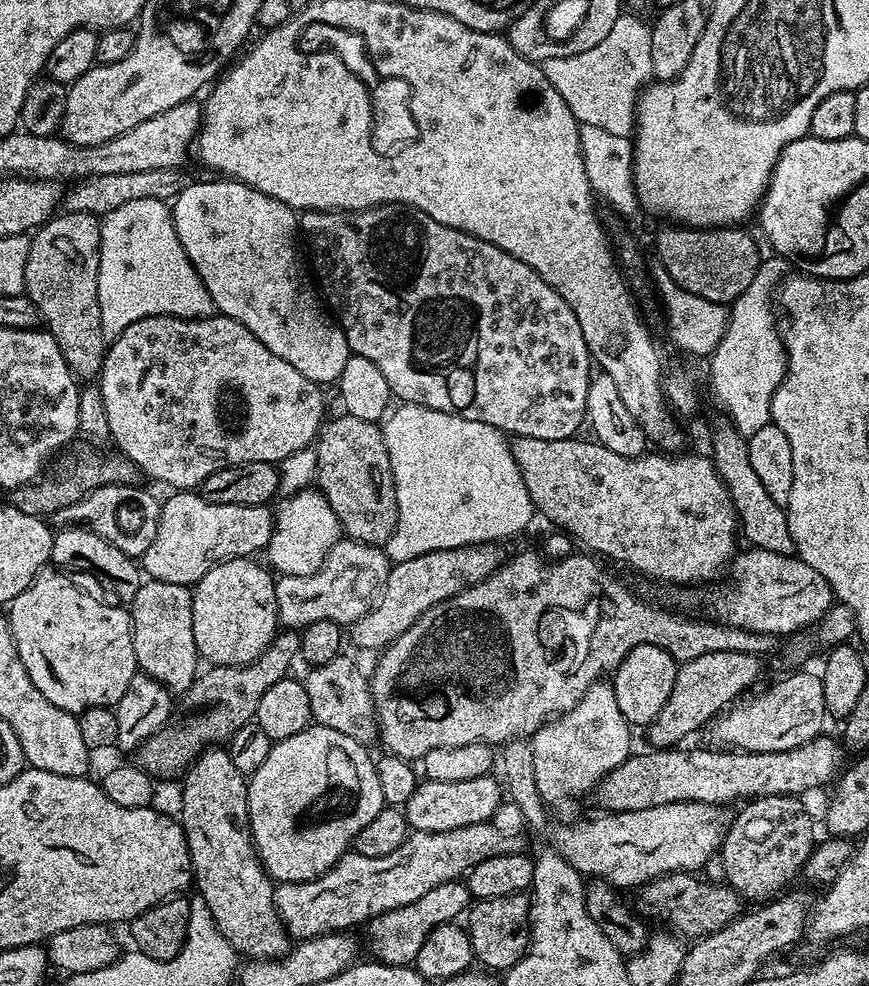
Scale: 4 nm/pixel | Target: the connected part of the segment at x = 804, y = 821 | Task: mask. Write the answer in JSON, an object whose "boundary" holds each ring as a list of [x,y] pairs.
{"boundary":[[[762,796],[743,805],[733,824],[727,825],[718,849],[718,860],[724,863],[728,887],[745,901],[768,902],[779,897],[795,876],[801,875],[804,863],[818,843],[812,816],[804,809],[803,799],[796,796]]]}

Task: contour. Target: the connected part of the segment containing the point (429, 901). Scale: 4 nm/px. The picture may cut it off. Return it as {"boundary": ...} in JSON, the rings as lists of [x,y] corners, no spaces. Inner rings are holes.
{"boundary":[[[460,880],[442,882],[434,886],[434,890],[426,890],[422,898],[410,902],[410,906],[402,906],[398,910],[384,912],[381,916],[374,916],[367,921],[368,948],[373,952],[375,959],[381,964],[389,966],[408,966],[413,963],[421,948],[426,942],[426,934],[434,930],[439,924],[451,924],[457,919],[456,915],[463,913],[469,907],[467,883]]]}

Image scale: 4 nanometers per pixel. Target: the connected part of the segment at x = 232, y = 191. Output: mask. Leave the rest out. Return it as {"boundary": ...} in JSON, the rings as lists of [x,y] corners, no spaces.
{"boundary":[[[231,178],[212,179],[216,180],[204,180],[201,184],[200,181],[193,182],[190,186],[186,186],[186,190],[182,190],[182,194],[178,194],[170,204],[174,230],[194,266],[194,270],[200,275],[200,281],[206,286],[210,298],[216,303],[217,309],[223,315],[229,316],[232,320],[237,320],[242,326],[246,326],[246,330],[250,330],[250,334],[254,334],[254,338],[258,338],[258,342],[262,342],[262,346],[266,346],[266,350],[270,350],[270,354],[278,354],[278,358],[282,358],[282,362],[290,362],[290,366],[294,366],[294,370],[306,374],[306,378],[310,378],[316,384],[321,386],[335,385],[342,374],[342,366],[346,366],[350,355],[348,343],[344,337],[344,332],[326,311],[325,305],[315,295],[312,297],[310,293],[303,292],[300,289],[300,248],[296,245],[296,236],[298,237],[297,213],[289,208],[287,204],[262,194],[257,188],[251,188],[248,184],[241,184],[239,180]]]}

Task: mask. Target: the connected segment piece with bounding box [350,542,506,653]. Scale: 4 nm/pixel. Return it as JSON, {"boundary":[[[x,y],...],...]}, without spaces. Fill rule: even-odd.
{"boundary":[[[493,542],[462,546],[454,550],[434,550],[430,554],[418,554],[418,558],[410,558],[410,562],[392,564],[372,608],[351,625],[353,642],[373,653],[387,648],[403,632],[410,630],[410,626],[414,626],[414,622],[418,622],[426,610],[438,606],[438,602],[454,598],[454,594],[482,582],[494,570],[498,570],[506,559],[506,552],[500,548],[503,547]]]}

